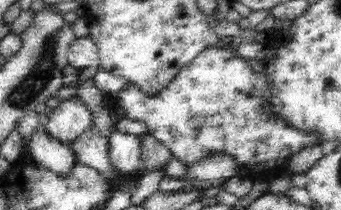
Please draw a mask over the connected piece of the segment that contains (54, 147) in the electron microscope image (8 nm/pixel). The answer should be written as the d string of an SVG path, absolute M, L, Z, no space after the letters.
M44 129L30 138L28 148L38 164L57 175L67 174L77 163L73 149L47 134Z

